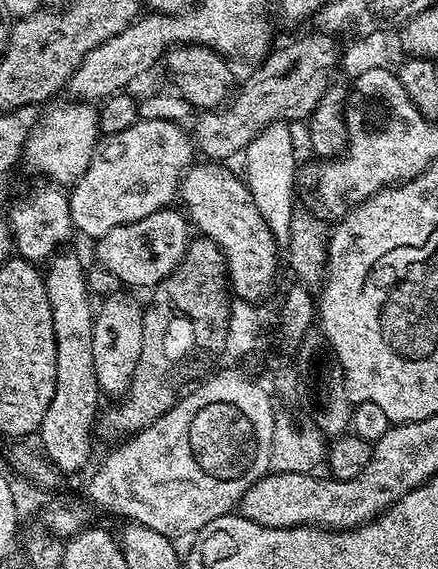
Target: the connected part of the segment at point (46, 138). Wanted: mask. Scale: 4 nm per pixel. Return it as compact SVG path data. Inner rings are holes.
M79 100L67 101L61 106L49 105L49 110L41 113L36 127L26 140L22 155L23 161L28 161L34 173L41 174L44 177L41 179L52 184L71 184L82 176L82 172L86 172L100 134L97 107Z

